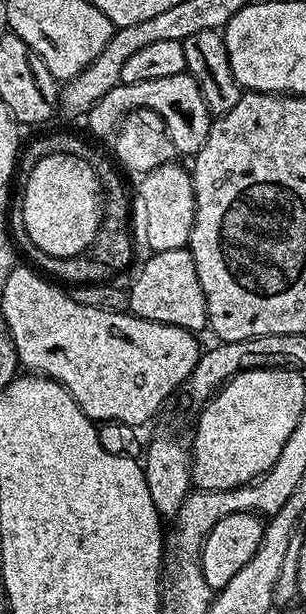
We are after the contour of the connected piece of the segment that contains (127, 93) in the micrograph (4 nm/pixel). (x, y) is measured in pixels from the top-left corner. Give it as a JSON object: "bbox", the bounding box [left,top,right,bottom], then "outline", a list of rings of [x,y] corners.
{"bbox":[87,73,211,156],"outline":[[[182,73],[175,77],[158,77],[156,81],[139,81],[138,83],[118,83],[111,93],[105,93],[90,111],[87,112],[89,127],[97,135],[112,136],[116,132],[119,121],[130,111],[141,107],[151,109],[163,117],[167,133],[182,156],[196,156],[198,149],[207,141],[207,133],[211,126],[211,116],[207,109],[207,101],[203,101],[203,93],[192,75]]]}

